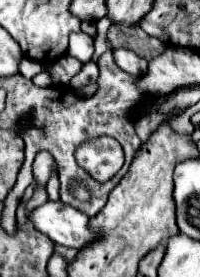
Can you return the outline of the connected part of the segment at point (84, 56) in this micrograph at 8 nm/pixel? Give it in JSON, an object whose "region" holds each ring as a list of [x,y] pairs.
{"region":[[[71,33],[67,53],[71,57],[79,59],[81,63],[91,61],[91,57],[93,57],[93,39],[89,35],[85,35],[85,33]]]}

